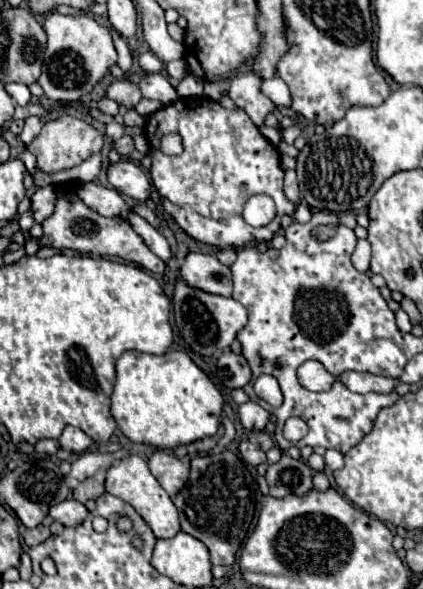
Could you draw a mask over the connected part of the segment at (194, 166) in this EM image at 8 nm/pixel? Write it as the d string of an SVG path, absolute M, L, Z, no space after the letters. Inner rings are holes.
M204 97L178 99L148 115L144 137L152 147L152 185L162 195L166 211L196 241L216 247L244 247L256 241L270 241L272 233L280 227L282 215L292 215L296 209L282 191L284 171L278 149L260 133L246 111L238 107L226 109L218 101ZM170 131L182 135L182 155L170 157L160 151L160 137ZM258 193L274 199L276 217L270 225L254 229L242 219L242 209Z

